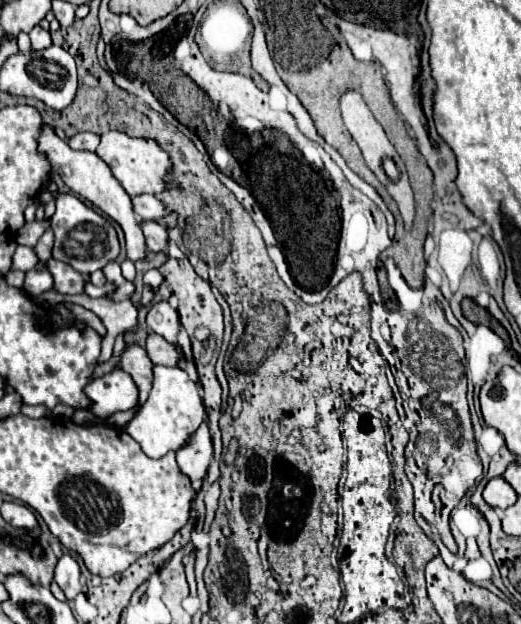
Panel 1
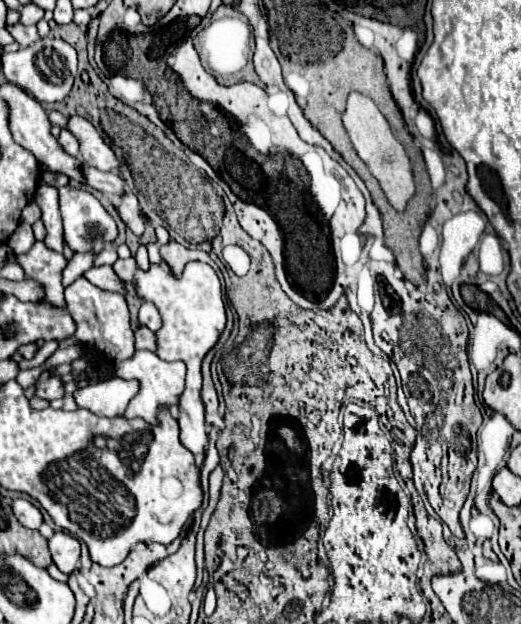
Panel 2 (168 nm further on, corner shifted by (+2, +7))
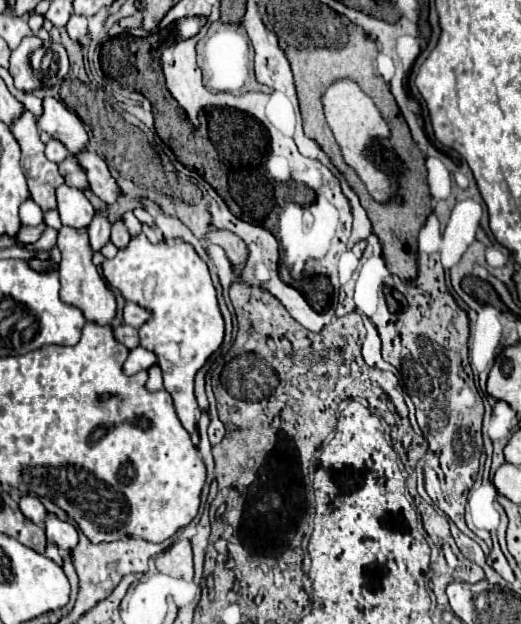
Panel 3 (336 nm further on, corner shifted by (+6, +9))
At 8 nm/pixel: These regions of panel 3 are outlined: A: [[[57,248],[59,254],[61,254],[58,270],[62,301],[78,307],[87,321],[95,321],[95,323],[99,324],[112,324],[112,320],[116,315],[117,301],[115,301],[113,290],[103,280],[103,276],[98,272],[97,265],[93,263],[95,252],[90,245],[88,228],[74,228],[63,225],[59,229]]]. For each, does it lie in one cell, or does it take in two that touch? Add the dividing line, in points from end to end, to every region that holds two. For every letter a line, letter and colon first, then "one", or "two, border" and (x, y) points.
A: one

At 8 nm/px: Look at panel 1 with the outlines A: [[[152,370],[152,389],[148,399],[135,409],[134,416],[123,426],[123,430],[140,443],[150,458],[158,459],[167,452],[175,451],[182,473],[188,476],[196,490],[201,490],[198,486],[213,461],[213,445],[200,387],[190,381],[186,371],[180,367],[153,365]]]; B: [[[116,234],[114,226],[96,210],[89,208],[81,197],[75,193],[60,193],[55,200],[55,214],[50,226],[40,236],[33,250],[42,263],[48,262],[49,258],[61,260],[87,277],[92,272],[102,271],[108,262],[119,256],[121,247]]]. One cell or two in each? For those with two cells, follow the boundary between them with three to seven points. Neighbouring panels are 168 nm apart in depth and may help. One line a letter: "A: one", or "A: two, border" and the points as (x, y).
A: two, border (206, 419), (189, 436), (183, 446), (175, 451)
B: two, border (50, 226), (54, 237), (51, 249), (53, 257)

